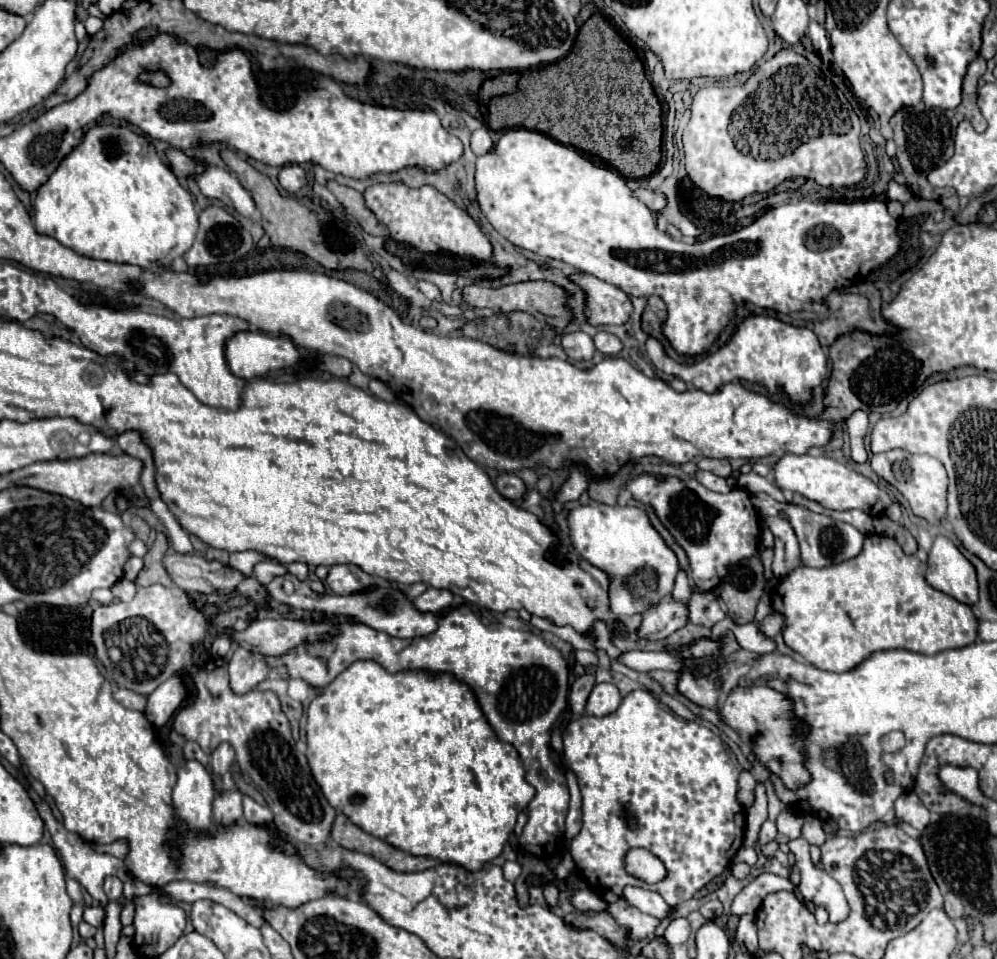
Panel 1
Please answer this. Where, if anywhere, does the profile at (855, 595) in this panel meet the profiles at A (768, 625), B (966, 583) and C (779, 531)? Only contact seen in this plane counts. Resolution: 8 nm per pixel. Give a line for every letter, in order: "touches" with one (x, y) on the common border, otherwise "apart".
A: touches (784, 619)
B: touches (942, 591)
C: touches (790, 571)

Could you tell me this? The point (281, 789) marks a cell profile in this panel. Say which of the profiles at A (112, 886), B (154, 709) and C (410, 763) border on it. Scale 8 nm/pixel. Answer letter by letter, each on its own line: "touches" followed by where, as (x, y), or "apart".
A: apart
B: touches (181, 704)
C: touches (318, 783)

